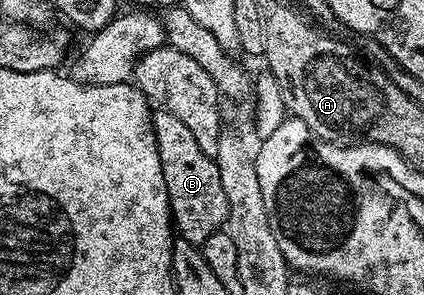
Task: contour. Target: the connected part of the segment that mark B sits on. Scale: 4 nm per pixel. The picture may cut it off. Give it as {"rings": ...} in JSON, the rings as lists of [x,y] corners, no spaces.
{"rings":[[[159,111],[154,114],[153,124],[155,127],[155,146],[161,159],[161,171],[165,175],[165,185],[171,203],[171,215],[174,228],[182,240],[188,241],[191,245],[202,246],[209,235],[220,232],[227,224],[229,215],[229,199],[225,199],[225,187],[221,187],[221,171],[217,171],[215,158],[205,155],[197,139],[193,139],[189,127],[177,119],[177,115],[166,111]]]}

